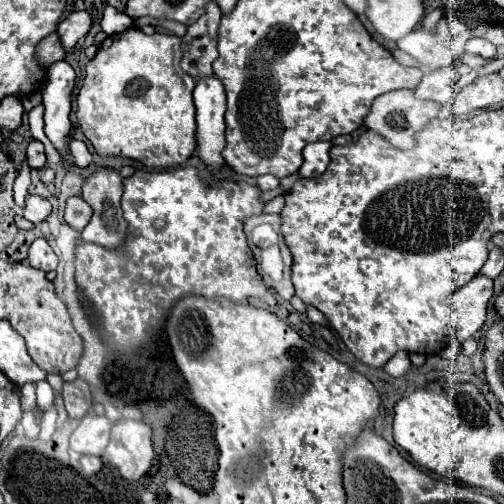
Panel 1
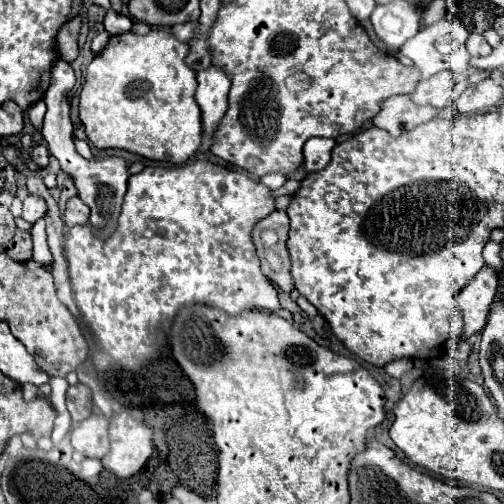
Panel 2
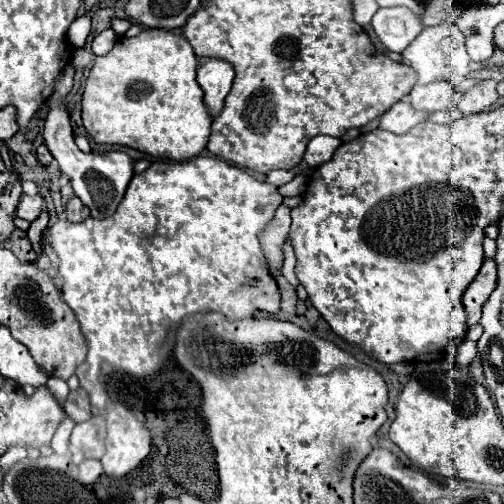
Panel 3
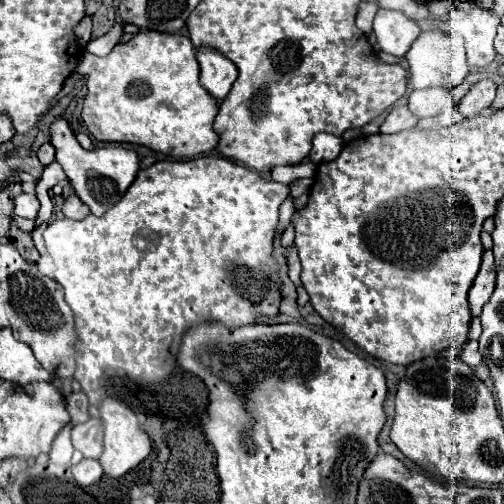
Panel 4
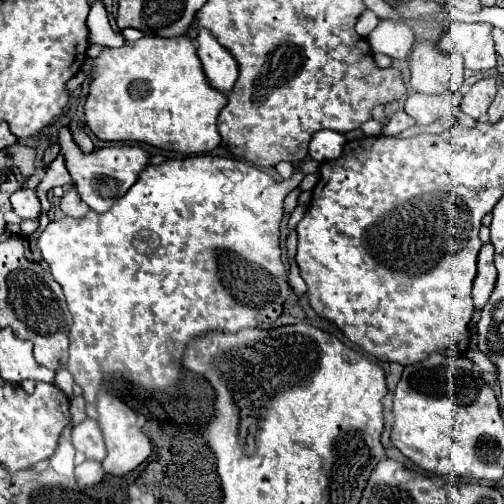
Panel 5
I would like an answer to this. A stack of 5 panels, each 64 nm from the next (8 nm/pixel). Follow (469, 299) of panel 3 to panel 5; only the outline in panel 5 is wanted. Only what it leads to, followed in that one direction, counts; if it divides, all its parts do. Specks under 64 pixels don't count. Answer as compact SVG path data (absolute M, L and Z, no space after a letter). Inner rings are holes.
M484 244L478 254L478 274L474 278L474 288L472 288L472 298L476 308L482 308L488 302L496 284L496 268L492 258L494 258L492 244Z

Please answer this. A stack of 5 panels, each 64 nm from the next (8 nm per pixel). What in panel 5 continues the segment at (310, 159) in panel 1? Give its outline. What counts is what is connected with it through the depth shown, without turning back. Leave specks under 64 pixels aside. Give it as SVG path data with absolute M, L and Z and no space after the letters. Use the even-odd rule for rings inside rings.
M320 130L316 136L312 136L310 142L310 156L316 162L326 162L326 160L336 160L342 154L346 138L338 132L332 130Z

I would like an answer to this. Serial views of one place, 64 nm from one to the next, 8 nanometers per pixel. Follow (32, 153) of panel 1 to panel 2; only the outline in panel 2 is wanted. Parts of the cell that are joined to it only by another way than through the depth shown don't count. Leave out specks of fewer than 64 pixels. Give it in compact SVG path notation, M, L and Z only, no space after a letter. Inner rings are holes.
M34 146L30 156L32 156L32 162L40 168L44 168L48 164L48 148L46 146Z

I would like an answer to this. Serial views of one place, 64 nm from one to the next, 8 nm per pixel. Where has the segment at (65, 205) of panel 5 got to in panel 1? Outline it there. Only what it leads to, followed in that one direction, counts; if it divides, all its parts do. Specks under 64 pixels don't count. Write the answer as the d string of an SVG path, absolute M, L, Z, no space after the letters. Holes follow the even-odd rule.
M80 196L68 198L64 208L64 218L66 218L66 224L70 224L72 228L82 230L92 218L92 208Z

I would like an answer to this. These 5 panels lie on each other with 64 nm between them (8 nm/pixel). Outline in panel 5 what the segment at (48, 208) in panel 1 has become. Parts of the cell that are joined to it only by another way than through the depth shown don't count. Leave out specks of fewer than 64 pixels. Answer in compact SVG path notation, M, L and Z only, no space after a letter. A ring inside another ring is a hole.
M22 188L10 196L12 208L20 218L38 218L40 216L40 200L34 190Z

